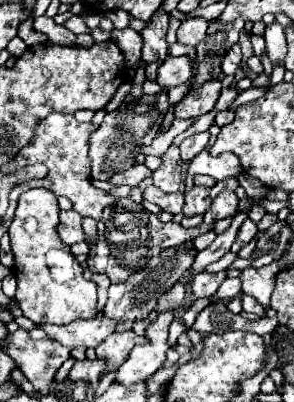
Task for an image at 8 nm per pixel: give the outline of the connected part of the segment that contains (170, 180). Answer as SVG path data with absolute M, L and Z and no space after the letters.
M169 146L169 150L163 156L161 168L155 170L151 178L153 186L157 186L163 192L177 192L181 188L181 158L177 146Z

